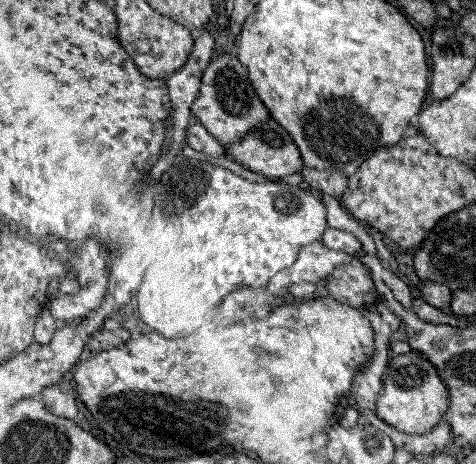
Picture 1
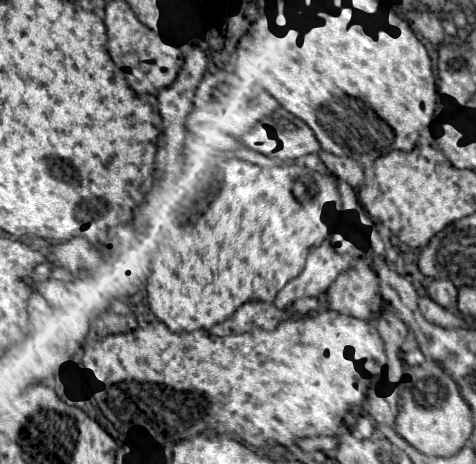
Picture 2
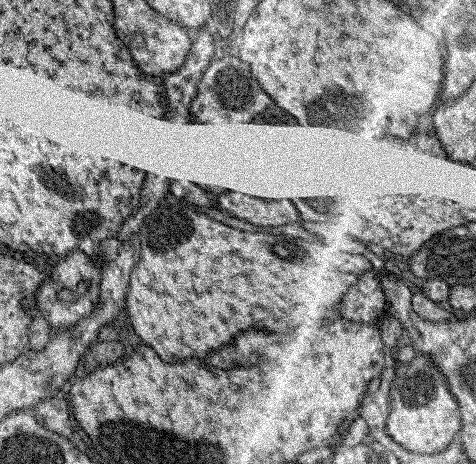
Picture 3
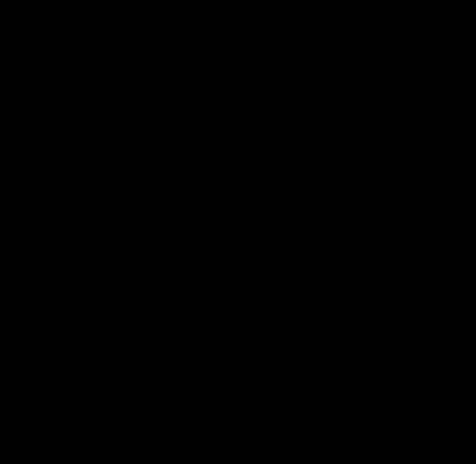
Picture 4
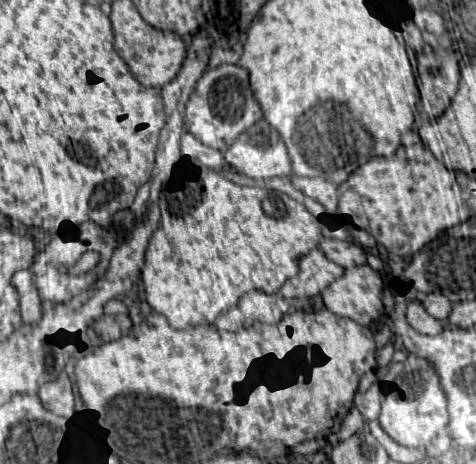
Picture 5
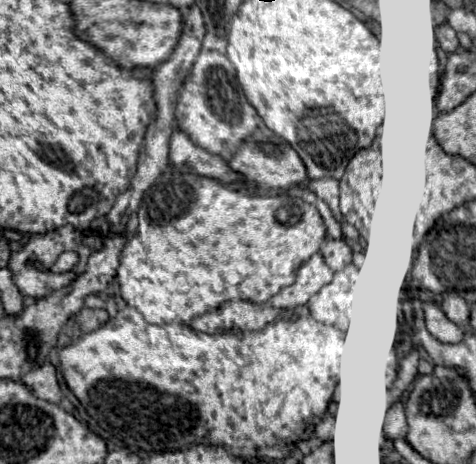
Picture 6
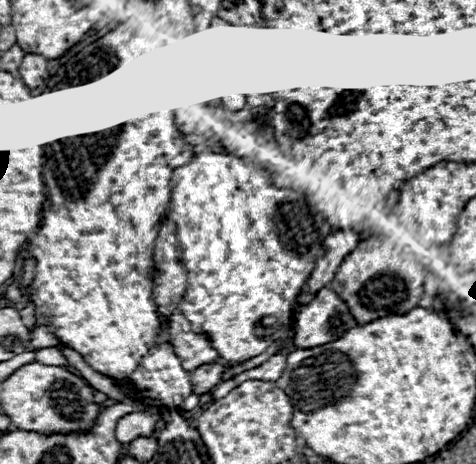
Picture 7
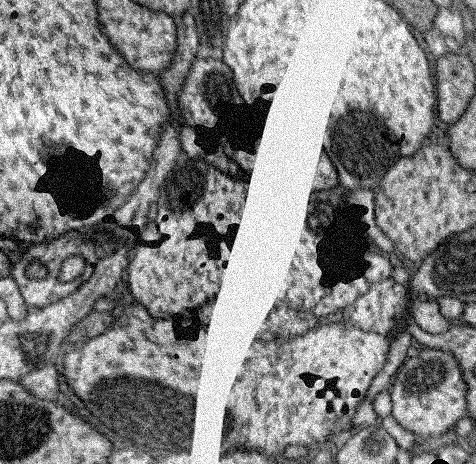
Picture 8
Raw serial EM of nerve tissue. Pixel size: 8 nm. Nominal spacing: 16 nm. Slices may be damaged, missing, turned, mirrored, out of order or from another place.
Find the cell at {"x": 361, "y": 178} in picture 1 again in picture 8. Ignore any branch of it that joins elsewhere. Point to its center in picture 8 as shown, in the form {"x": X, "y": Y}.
{"x": 422, "y": 201}

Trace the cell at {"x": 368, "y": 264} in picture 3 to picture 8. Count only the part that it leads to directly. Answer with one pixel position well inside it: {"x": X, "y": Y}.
{"x": 375, "y": 269}

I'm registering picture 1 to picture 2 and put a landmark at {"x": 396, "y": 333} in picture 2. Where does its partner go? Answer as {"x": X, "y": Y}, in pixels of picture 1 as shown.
{"x": 387, "y": 325}

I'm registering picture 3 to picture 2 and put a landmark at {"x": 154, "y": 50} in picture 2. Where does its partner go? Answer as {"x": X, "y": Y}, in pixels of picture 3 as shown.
{"x": 161, "y": 34}

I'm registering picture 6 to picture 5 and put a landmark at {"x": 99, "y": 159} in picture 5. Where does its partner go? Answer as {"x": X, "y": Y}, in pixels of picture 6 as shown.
{"x": 75, "y": 164}

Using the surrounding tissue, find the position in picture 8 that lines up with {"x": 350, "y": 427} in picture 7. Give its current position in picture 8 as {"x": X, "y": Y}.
{"x": 399, "y": 99}

